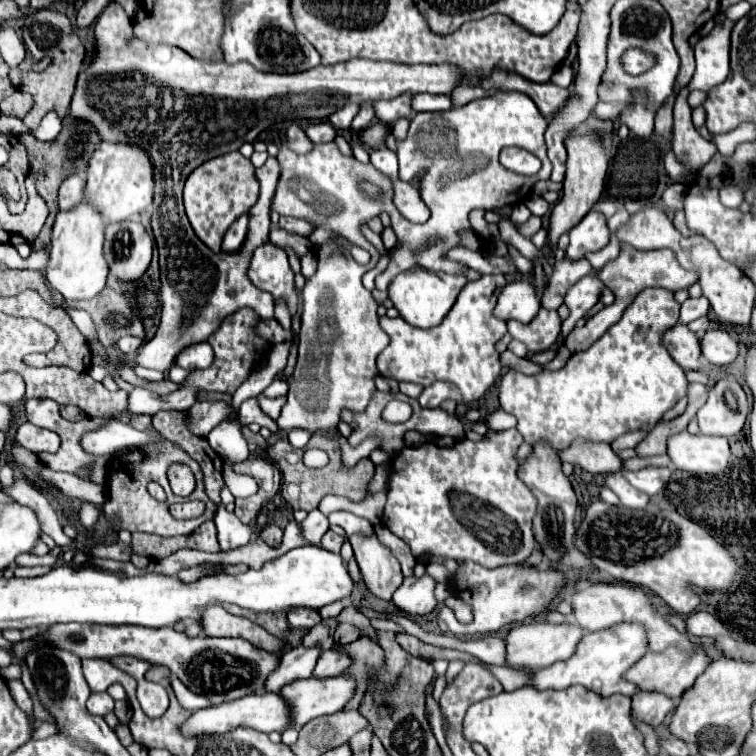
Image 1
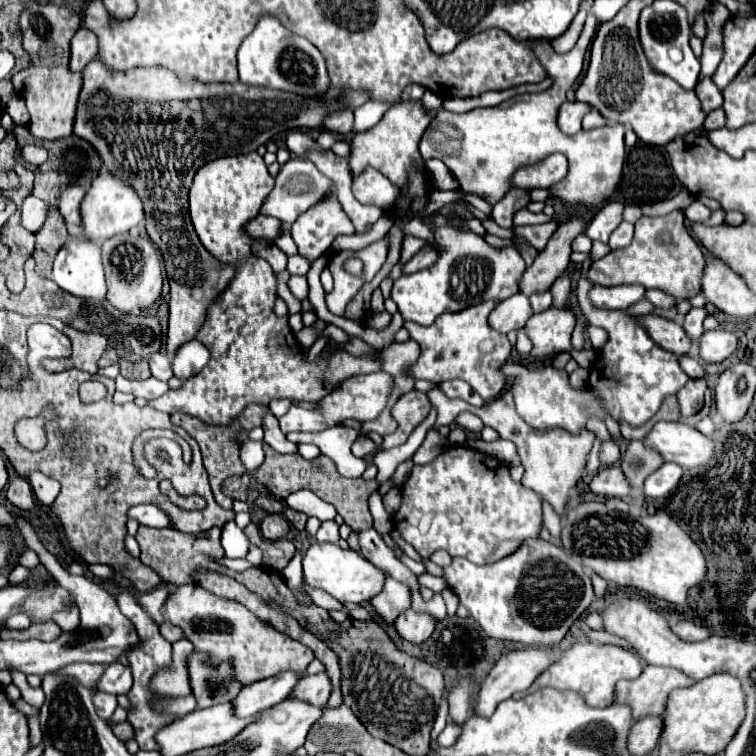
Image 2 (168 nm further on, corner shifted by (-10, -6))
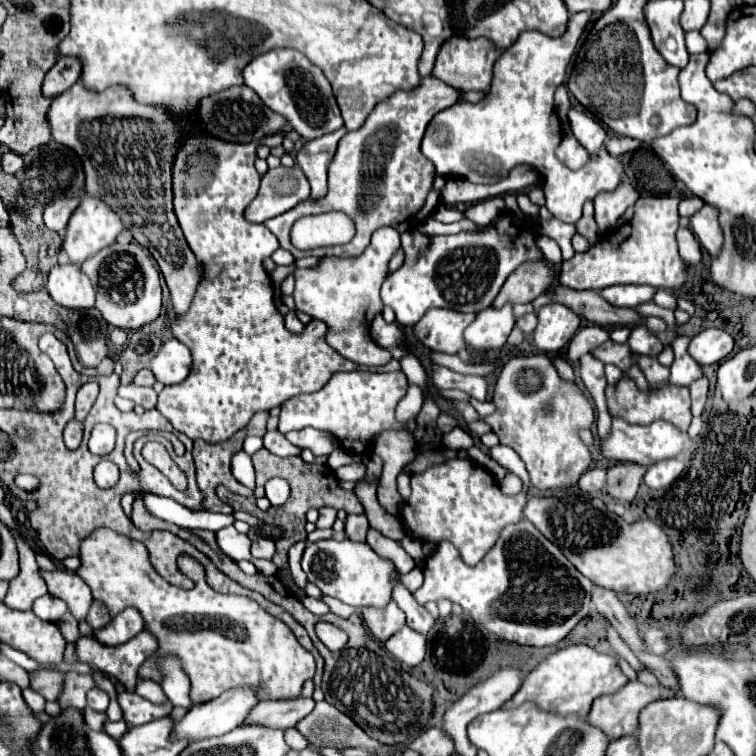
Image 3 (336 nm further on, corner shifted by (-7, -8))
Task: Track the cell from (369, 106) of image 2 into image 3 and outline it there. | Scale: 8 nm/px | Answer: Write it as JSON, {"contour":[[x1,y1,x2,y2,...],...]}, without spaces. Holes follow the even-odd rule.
{"contour":[[341,127,329,135,323,135,315,141,305,143,305,147,297,153,297,163,305,171,305,177,311,183,311,201,323,199,327,193,327,165,331,163,339,139,347,133,347,127]]}

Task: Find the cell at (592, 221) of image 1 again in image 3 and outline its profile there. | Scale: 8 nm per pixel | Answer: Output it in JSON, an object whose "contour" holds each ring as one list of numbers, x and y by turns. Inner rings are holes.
{"contour":[[621,183,615,191,607,195,601,193,599,199,595,199,595,221,601,233,611,233,617,227,617,221,625,213,625,209,635,205,637,199,639,193,629,183]]}

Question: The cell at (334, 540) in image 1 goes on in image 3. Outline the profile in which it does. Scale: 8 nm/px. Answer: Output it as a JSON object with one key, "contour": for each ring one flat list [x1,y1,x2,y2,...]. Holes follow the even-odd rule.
{"contour":[[323,507,323,509,319,509,319,519,317,519,317,529,325,529,325,527,333,527,333,523,335,523,335,519,337,519,337,511,335,509,331,509,331,507]]}

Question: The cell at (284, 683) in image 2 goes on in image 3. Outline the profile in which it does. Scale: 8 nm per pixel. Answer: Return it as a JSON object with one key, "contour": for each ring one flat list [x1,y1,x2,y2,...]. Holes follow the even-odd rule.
{"contour":[[235,687,231,691,225,691,221,697,213,701,191,707,191,711,177,723,173,735,193,739,193,741,201,741,201,739,215,737,215,735,225,735,227,731,233,731,235,727,239,727,257,703,259,703,259,695,255,687]]}

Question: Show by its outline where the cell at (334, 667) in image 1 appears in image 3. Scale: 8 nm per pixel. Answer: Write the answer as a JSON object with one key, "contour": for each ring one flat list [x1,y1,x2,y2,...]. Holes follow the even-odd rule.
{"contour":[[311,697,299,699,283,699,283,701,261,701,255,711,249,713,245,723,257,723,265,727,289,729,295,727,305,715,309,715,315,707]]}

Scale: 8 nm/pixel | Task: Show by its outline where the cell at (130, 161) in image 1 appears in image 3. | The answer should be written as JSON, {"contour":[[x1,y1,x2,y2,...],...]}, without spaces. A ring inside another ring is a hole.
{"contour":[[87,195,71,215,63,249,71,263,81,265,87,257,111,245,123,229,125,223,115,211,111,211,111,207,107,207,107,203]]}

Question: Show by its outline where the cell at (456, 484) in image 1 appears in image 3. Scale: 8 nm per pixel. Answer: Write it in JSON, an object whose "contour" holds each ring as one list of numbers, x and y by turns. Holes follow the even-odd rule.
{"contour":[[449,459,431,465,423,473,411,475,411,497,401,507,401,519,413,539,435,545,449,541,467,565,475,565,487,555,487,551,491,551,505,525,517,523,525,517,525,505,525,491,509,497,501,493,497,481,485,467,471,463,469,459]]}

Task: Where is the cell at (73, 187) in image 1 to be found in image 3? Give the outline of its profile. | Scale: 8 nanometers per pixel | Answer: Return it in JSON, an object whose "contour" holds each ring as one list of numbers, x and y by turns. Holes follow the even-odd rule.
{"contour":[[71,197,71,199,59,199,51,205,47,205,45,213,43,213,43,221,51,231,57,231,61,237,65,237,65,229,69,223,71,213,77,209,79,199]]}

